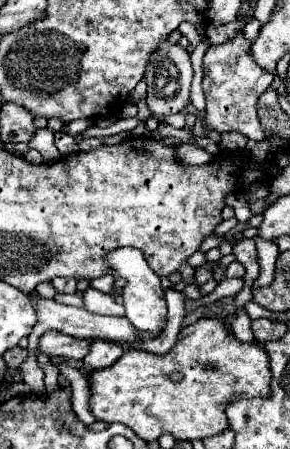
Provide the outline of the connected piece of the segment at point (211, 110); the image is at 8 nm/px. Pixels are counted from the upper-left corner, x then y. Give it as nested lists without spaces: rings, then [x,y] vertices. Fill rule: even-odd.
[[[238,31],[232,39],[220,45],[212,45],[204,55],[204,79],[202,89],[206,97],[206,115],[202,119],[202,125],[224,133],[224,131],[238,131],[246,135],[252,141],[262,141],[264,133],[256,115],[256,99],[270,87],[274,75],[264,71],[250,53],[252,41],[244,37],[242,31]]]

